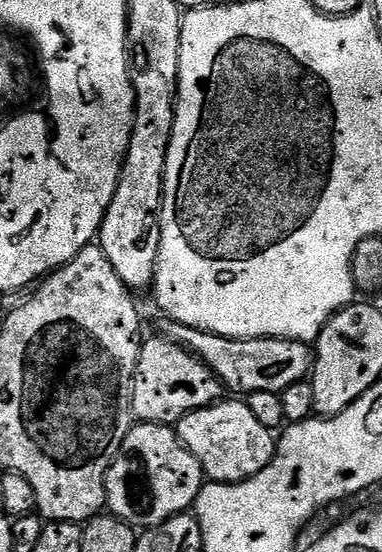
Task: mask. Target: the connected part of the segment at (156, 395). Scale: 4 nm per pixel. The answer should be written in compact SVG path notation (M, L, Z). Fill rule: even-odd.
M156 336L141 347L133 376L133 415L141 423L173 427L191 411L222 400L223 386L195 354L164 336Z

